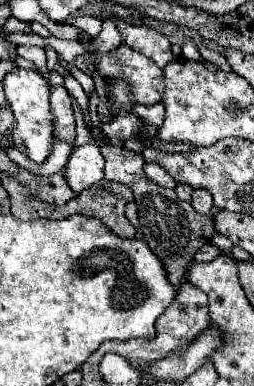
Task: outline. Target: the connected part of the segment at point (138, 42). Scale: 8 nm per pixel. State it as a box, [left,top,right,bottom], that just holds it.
[112,19,172,67]

